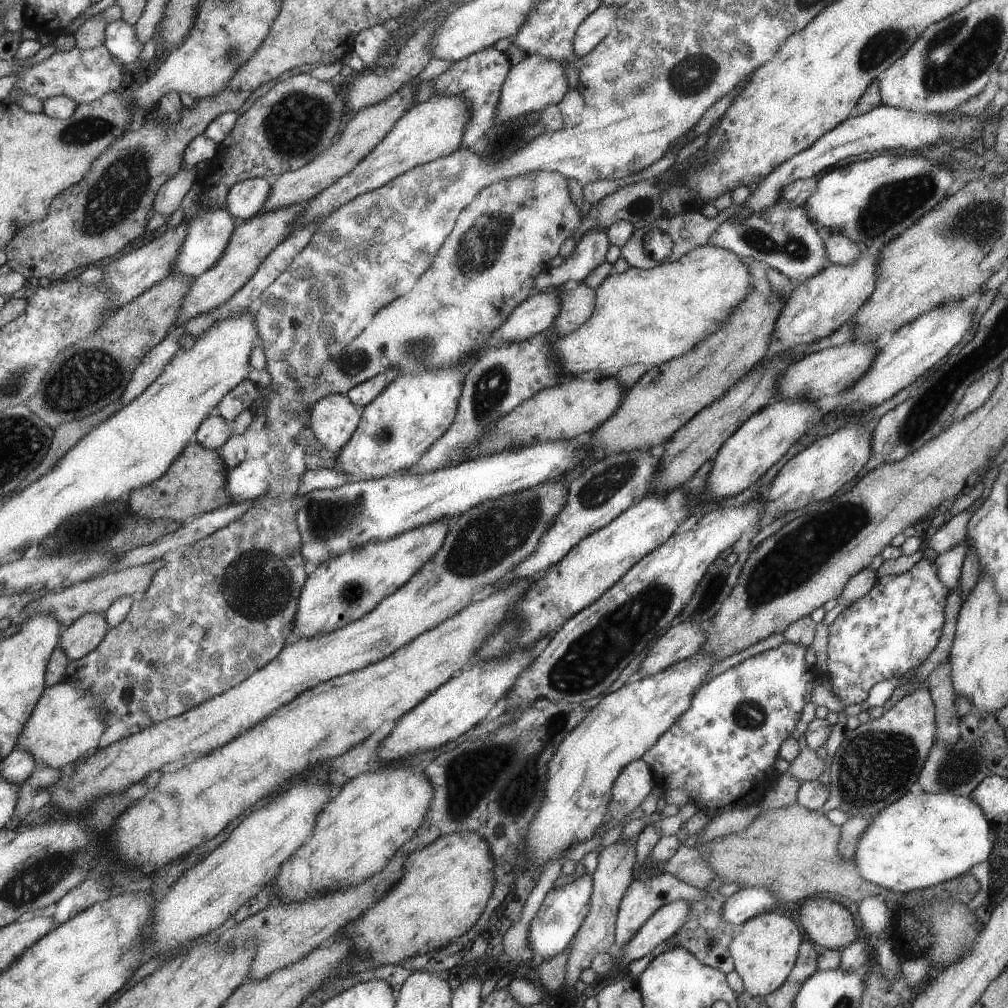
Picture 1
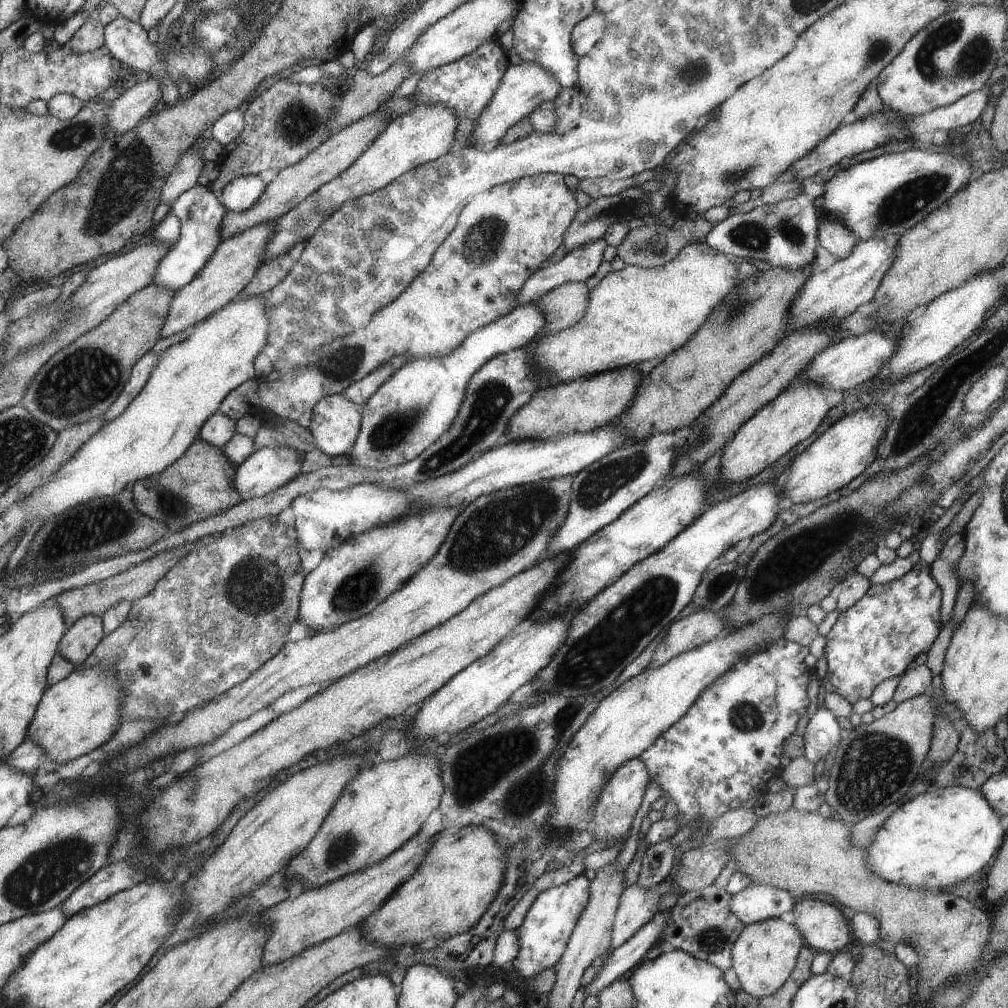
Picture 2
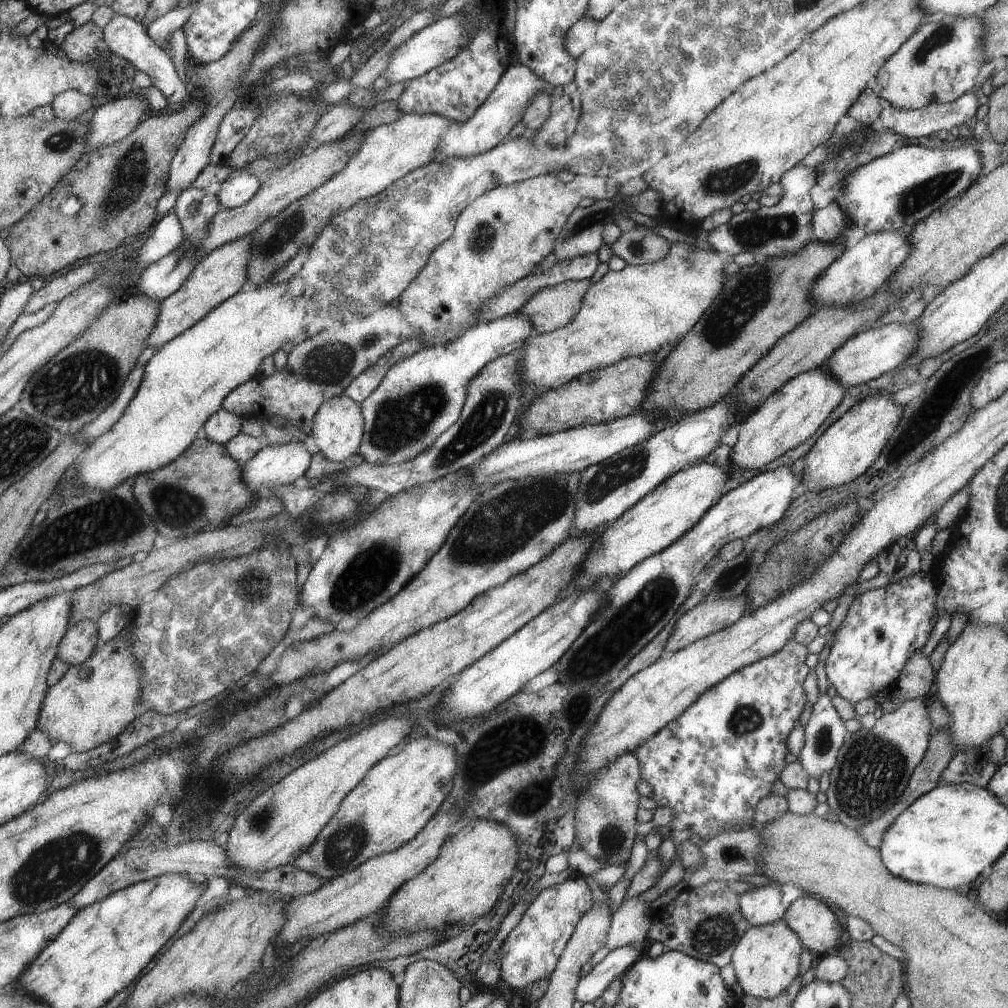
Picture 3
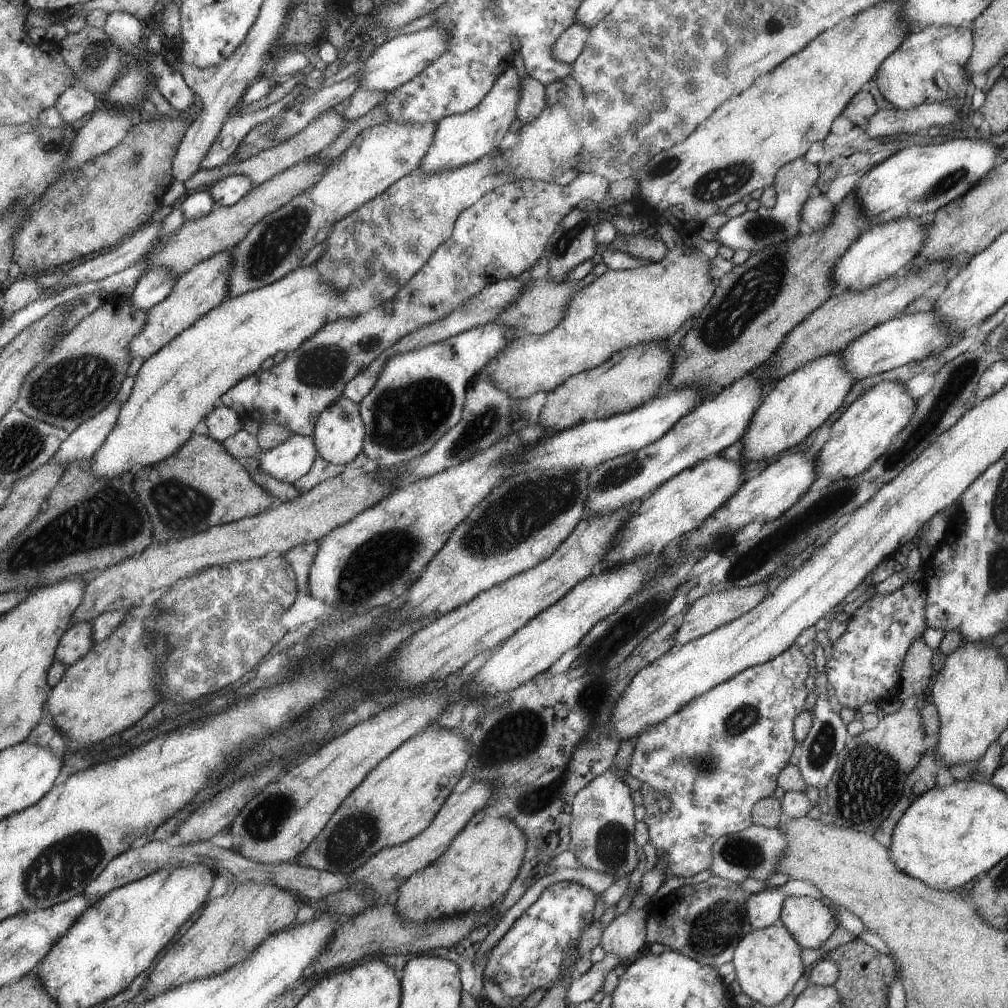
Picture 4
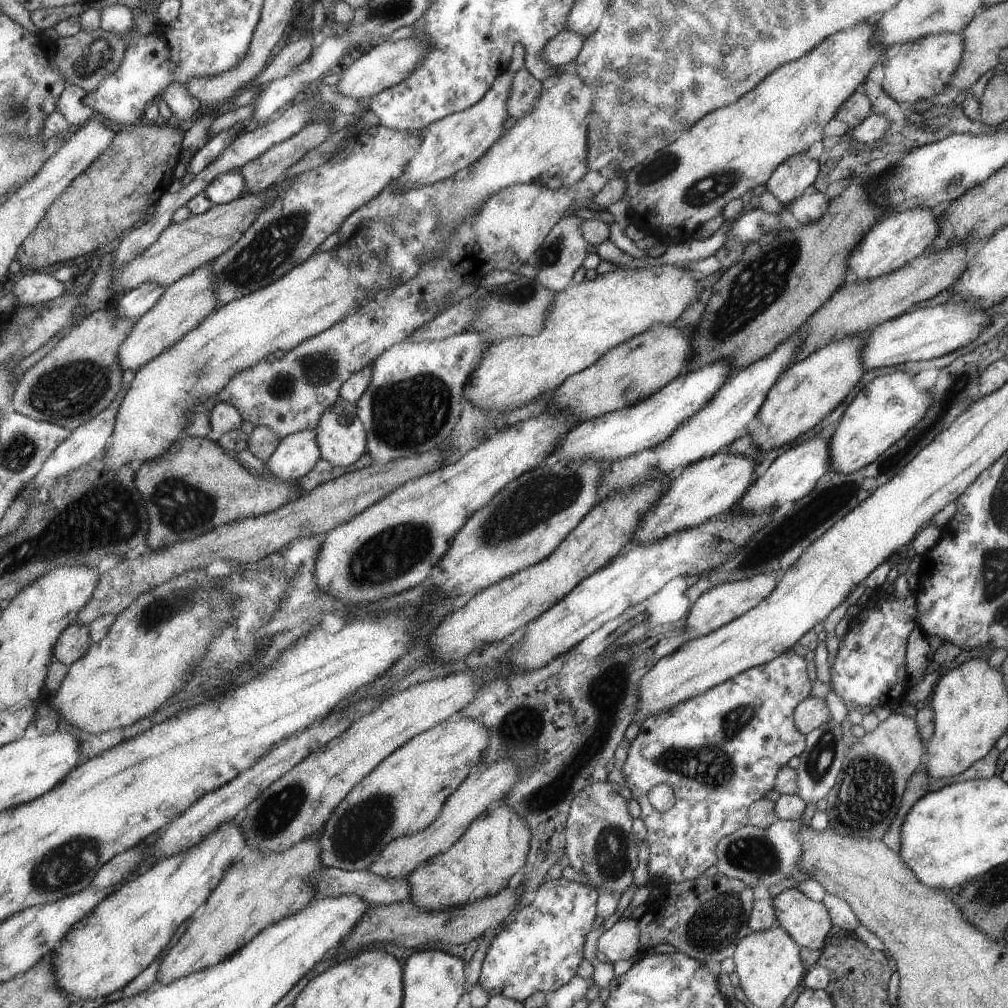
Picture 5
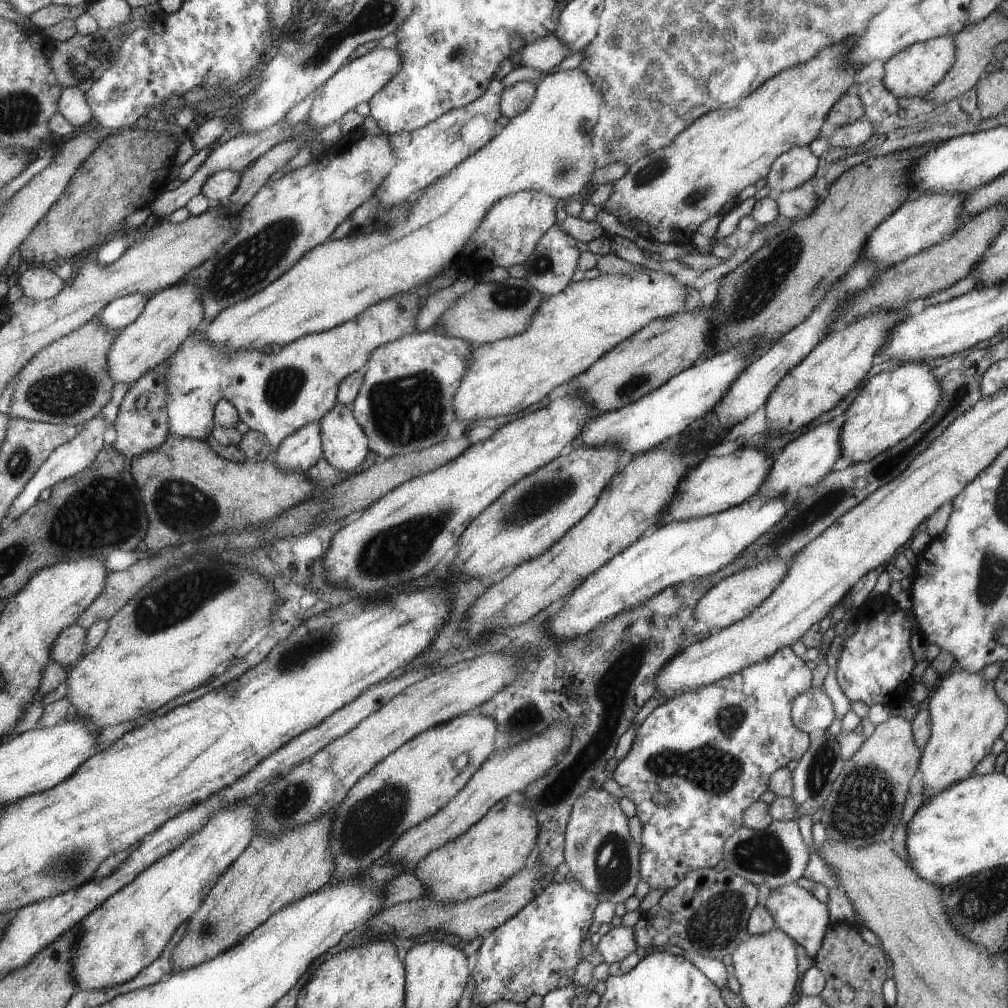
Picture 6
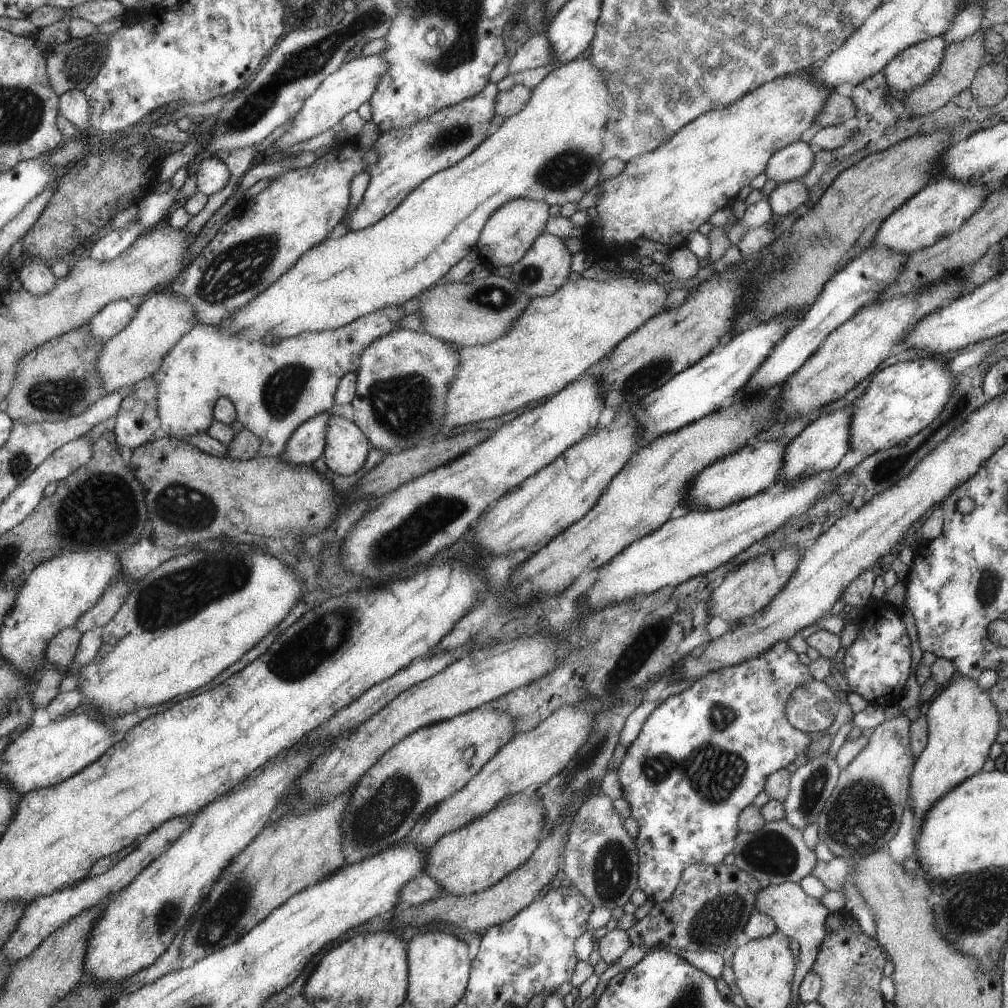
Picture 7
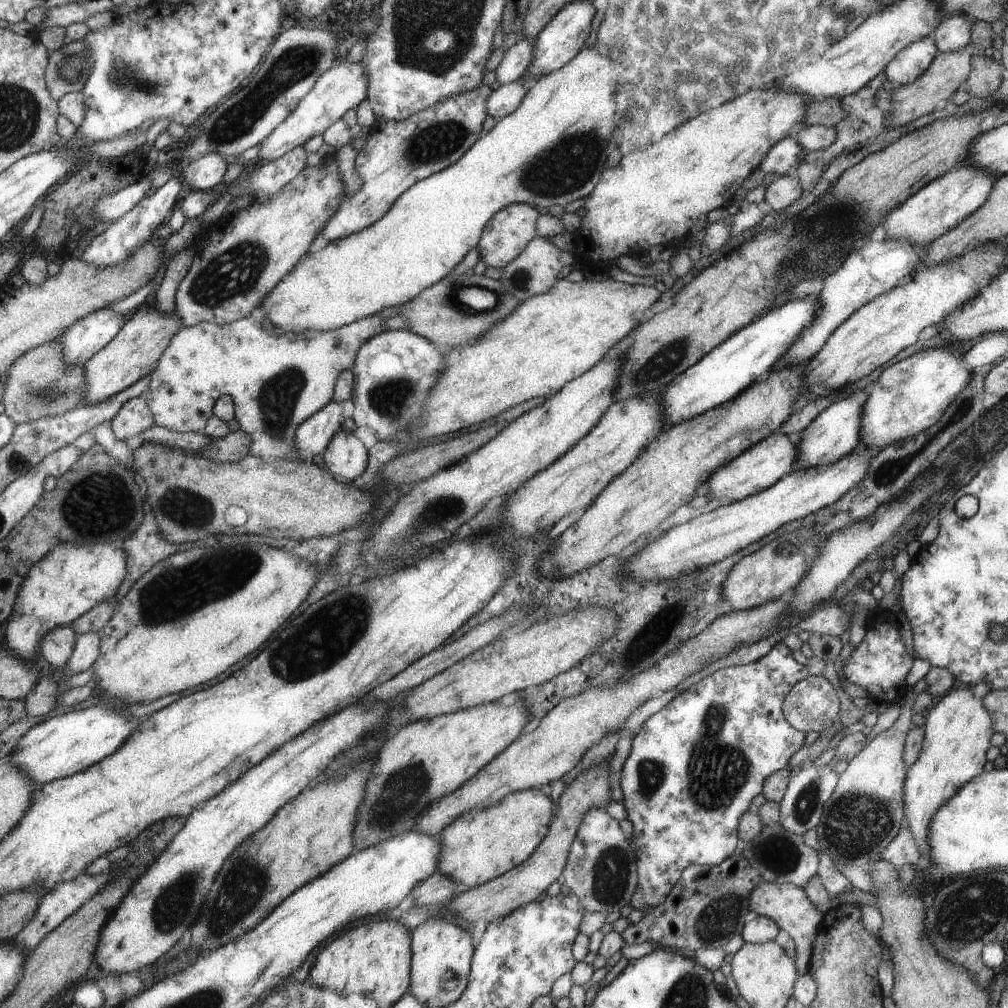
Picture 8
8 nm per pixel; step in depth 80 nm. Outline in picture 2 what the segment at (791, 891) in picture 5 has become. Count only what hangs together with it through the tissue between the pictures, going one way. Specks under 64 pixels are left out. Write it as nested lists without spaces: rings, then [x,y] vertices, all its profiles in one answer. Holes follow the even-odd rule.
[[[803,897],[795,901],[791,914],[793,914],[792,924],[802,934],[804,944],[809,946],[815,953],[825,951],[835,953],[836,951],[841,951],[841,948],[849,942],[847,922],[841,916],[841,912],[837,914],[835,903],[825,904],[825,899],[823,898],[823,904],[821,904],[820,897]]]

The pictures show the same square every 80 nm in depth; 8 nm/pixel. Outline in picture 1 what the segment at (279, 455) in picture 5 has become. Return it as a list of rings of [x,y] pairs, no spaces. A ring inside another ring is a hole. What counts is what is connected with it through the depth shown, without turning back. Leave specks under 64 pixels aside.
[[[246,458],[229,470],[226,491],[230,495],[230,503],[254,500],[266,492],[269,486],[269,470],[265,471],[263,460]]]

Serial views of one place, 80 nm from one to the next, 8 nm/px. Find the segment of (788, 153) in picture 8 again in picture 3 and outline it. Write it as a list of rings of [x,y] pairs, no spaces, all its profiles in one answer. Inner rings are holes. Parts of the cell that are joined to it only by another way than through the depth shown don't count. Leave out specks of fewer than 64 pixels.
[[[795,164],[781,174],[782,195],[777,204],[770,209],[759,207],[751,216],[731,215],[731,218],[703,236],[705,242],[714,251],[725,255],[751,253],[759,262],[764,258],[783,257],[800,251],[810,242],[809,226],[812,221],[813,203],[809,197],[809,188],[815,184],[814,169]]]

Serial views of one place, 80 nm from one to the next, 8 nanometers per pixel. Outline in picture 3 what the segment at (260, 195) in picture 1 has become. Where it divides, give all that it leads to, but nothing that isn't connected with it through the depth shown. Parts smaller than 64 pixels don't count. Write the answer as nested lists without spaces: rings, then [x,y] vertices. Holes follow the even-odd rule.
[[[235,172],[217,184],[213,191],[223,209],[232,209],[245,204],[261,185],[253,173]]]

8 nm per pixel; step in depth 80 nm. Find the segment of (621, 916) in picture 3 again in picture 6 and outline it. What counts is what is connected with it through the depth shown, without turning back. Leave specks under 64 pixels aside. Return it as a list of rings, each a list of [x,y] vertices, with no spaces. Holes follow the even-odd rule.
[[[622,925],[611,928],[601,940],[598,940],[595,950],[607,965],[621,961],[636,950],[633,930]]]

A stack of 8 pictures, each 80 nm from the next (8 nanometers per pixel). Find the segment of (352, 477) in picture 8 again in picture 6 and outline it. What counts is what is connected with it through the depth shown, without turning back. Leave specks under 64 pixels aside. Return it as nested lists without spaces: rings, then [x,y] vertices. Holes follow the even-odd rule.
[[[338,402],[320,421],[322,427],[322,461],[326,461],[340,475],[350,474],[361,466],[369,453],[365,432],[359,428],[354,414],[345,405]]]

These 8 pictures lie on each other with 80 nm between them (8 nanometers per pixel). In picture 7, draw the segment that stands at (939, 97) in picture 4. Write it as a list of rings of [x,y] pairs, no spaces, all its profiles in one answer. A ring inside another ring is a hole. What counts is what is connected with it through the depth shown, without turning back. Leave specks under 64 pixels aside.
[[[939,35],[903,49],[883,68],[888,86],[909,92],[927,82],[927,78],[933,77],[935,70],[942,64],[946,46],[946,39]]]

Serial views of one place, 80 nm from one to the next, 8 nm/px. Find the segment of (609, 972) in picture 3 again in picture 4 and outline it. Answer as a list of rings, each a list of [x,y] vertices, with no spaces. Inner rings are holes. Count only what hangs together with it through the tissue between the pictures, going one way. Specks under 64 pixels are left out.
[[[605,954],[603,960],[594,963],[588,972],[577,976],[577,978],[573,977],[569,982],[569,986],[567,986],[567,990],[565,990],[565,996],[563,996],[565,1006],[570,1003],[578,1005],[581,1002],[590,1000],[593,994],[601,989],[602,977],[605,976],[605,972],[615,968],[622,962],[627,962],[627,960],[622,961],[615,954]]]

